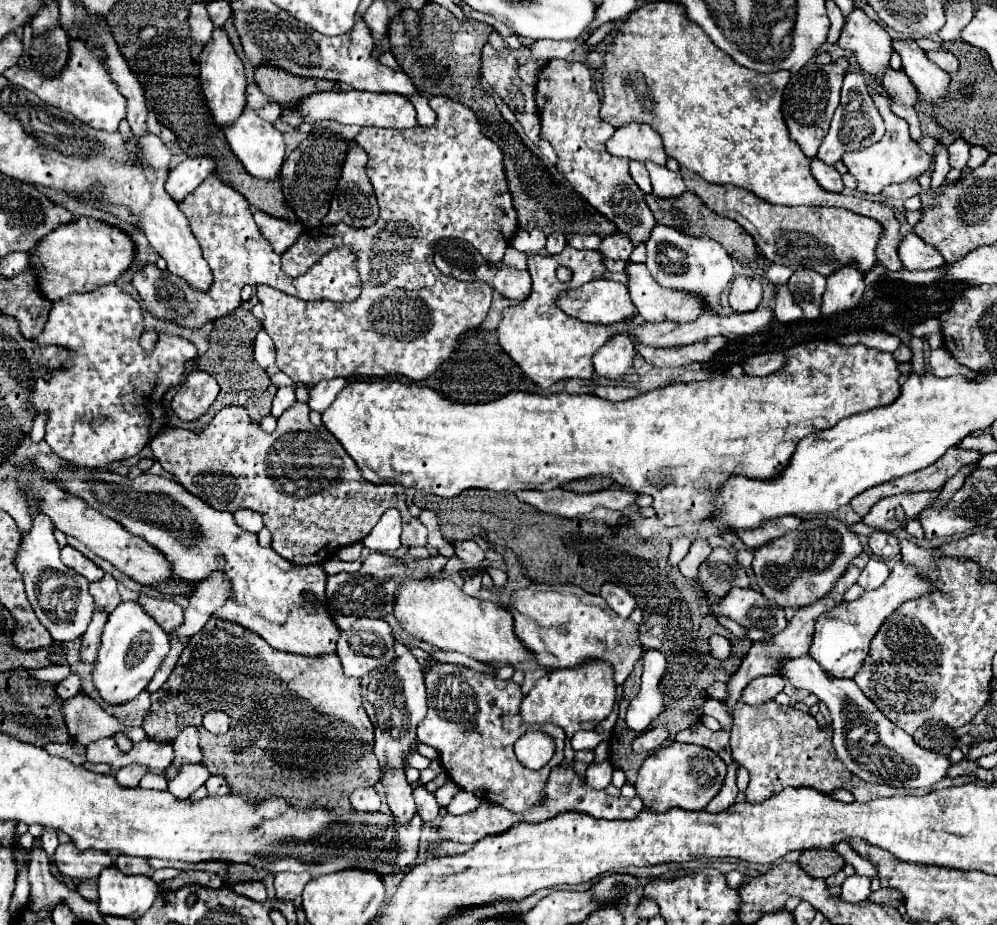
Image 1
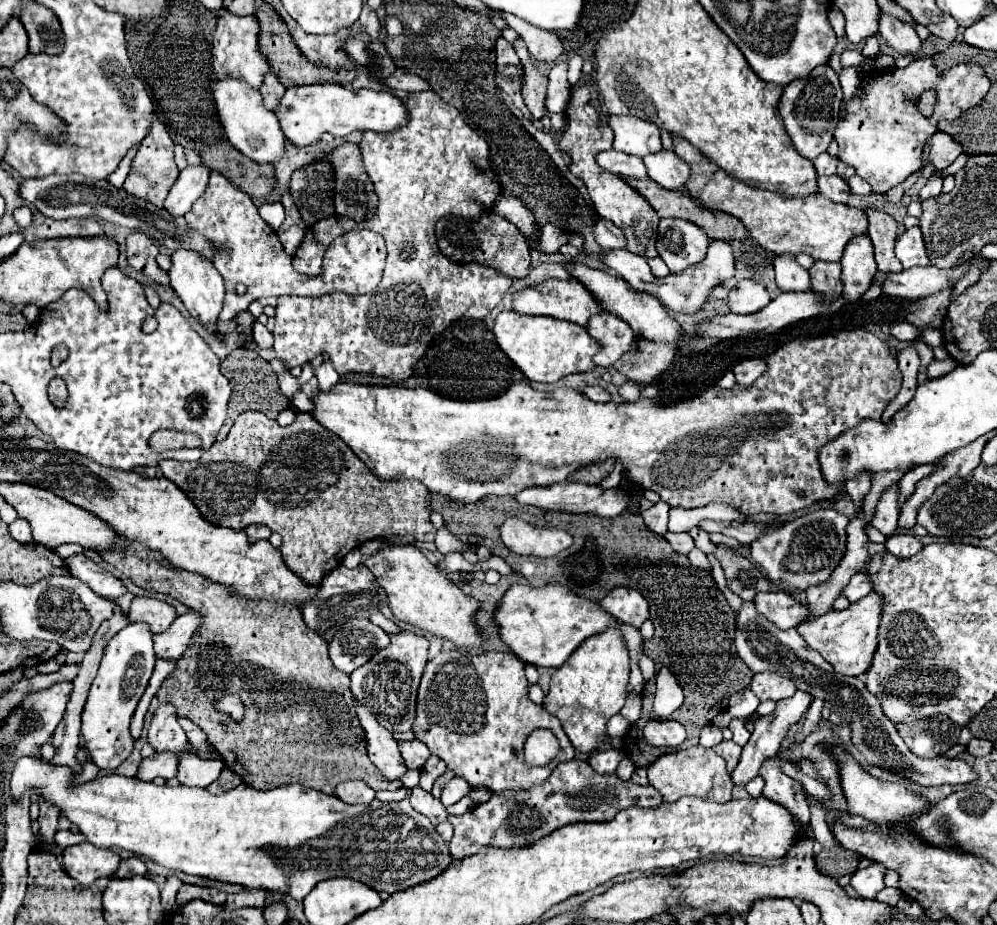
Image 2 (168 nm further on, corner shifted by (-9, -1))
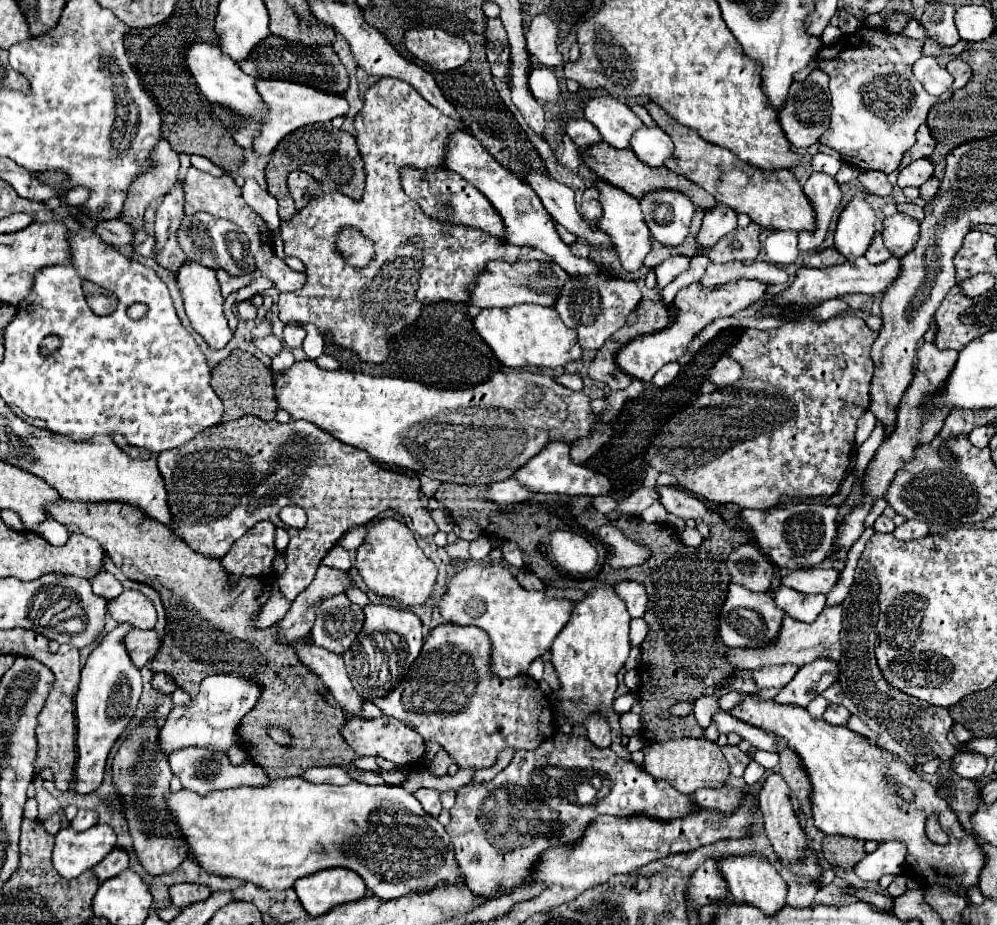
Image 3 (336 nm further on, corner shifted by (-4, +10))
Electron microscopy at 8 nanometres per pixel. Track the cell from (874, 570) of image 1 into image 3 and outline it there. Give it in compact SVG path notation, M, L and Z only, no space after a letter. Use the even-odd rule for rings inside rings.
M804 568L788 572L780 582L802 594L828 594L838 582L838 576L840 572L834 568Z

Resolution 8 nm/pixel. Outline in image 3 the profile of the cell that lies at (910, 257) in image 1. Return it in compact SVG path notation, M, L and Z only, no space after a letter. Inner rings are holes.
M894 214L884 218L884 228L882 228L882 240L884 246L892 256L904 256L908 254L914 244L918 242L918 232L920 232L920 222L916 222L910 216L904 214Z

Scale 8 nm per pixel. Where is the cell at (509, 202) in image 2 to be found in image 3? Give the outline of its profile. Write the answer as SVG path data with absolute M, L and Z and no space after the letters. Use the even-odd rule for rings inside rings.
M456 130L448 136L444 166L452 172L458 172L464 180L468 180L474 188L478 188L488 198L488 202L494 206L494 210L500 214L504 222L508 242L518 246L536 246L544 250L570 276L586 276L596 270L604 270L600 264L586 258L578 258L570 252L570 248L560 240L552 216L544 210L538 194L530 186L526 186L524 180L516 178L516 174L512 174L508 168L500 166L500 162L496 162L488 154L488 150L484 150L484 146L480 146L480 142L476 142L476 138L472 138L470 134Z

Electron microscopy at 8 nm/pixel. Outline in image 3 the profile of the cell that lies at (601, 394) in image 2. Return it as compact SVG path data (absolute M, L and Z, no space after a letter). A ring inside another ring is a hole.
M562 374L562 376L556 376L556 382L570 388L570 390L582 390L584 382L578 374Z

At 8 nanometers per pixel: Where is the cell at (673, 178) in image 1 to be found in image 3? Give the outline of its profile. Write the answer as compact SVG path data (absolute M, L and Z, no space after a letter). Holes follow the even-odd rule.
M640 126L630 138L630 148L642 162L656 168L656 166L664 166L664 160L672 156L674 144L670 136L658 126L654 128Z

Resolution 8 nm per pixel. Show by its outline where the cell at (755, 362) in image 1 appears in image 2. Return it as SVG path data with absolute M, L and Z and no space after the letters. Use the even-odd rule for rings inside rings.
M745 359L745 361L737 363L733 367L733 371L735 371L737 383L749 387L749 385L753 385L753 381L757 377L761 377L767 371L767 363L763 359Z

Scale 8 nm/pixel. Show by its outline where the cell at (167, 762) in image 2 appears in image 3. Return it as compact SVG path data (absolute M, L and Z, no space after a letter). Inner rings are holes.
M216 674L208 676L200 684L200 692L184 706L176 706L162 732L160 732L160 750L164 750L164 756L170 756L176 748L186 746L204 746L210 750L228 750L234 742L234 728L240 724L240 720L256 706L256 700L260 700L260 684L254 680L244 680L238 676L228 674Z

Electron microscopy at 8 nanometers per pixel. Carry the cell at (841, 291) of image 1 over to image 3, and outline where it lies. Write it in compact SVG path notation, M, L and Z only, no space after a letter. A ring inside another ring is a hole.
M852 198L838 218L834 246L850 262L864 256L874 236L874 210L864 198Z

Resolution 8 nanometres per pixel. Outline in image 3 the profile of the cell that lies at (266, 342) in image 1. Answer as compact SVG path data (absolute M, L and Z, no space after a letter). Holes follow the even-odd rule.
M248 300L238 302L238 304L236 304L236 310L238 310L238 316L244 318L244 320L254 320L254 318L256 318L256 308L254 308Z

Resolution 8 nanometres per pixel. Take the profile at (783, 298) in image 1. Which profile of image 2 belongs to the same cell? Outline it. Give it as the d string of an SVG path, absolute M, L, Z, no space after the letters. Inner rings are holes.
M783 255L783 257L775 257L775 279L777 279L777 287L783 293L789 291L809 291L809 273L799 267L793 259L793 255Z

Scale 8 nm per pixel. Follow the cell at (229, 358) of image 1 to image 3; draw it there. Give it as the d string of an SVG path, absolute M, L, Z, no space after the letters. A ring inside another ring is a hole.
M232 352L230 358L226 358L220 366L212 372L212 388L224 402L224 418L222 422L238 420L244 414L258 416L260 420L272 420L276 416L276 398L274 398L274 386L272 386L272 374L270 368L266 368L258 358L254 358L248 352Z

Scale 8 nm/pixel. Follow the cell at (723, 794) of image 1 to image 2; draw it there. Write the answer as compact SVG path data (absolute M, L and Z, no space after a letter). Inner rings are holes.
M797 691L793 697L779 701L777 707L775 707L775 711L773 711L771 715L761 717L761 719L755 723L755 729L753 729L753 733L751 733L751 739L749 739L747 745L743 747L741 761L739 761L739 765L735 767L735 771L731 773L733 785L747 785L751 779L755 779L755 777L759 775L761 763L763 763L769 755L777 755L777 751L779 751L779 747L781 747L781 741L783 741L785 735L787 735L787 729L789 729L793 723L797 723L797 721L801 719L801 715L807 711L809 703L811 703L811 695L805 693L805 691Z

